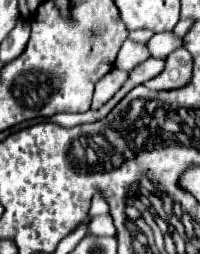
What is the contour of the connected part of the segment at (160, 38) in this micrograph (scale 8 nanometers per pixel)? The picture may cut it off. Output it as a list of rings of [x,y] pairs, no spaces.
[[[171,31],[155,33],[151,37],[151,41],[147,41],[147,49],[149,49],[151,57],[167,57],[167,53],[177,47],[181,47],[181,39],[175,37]]]

